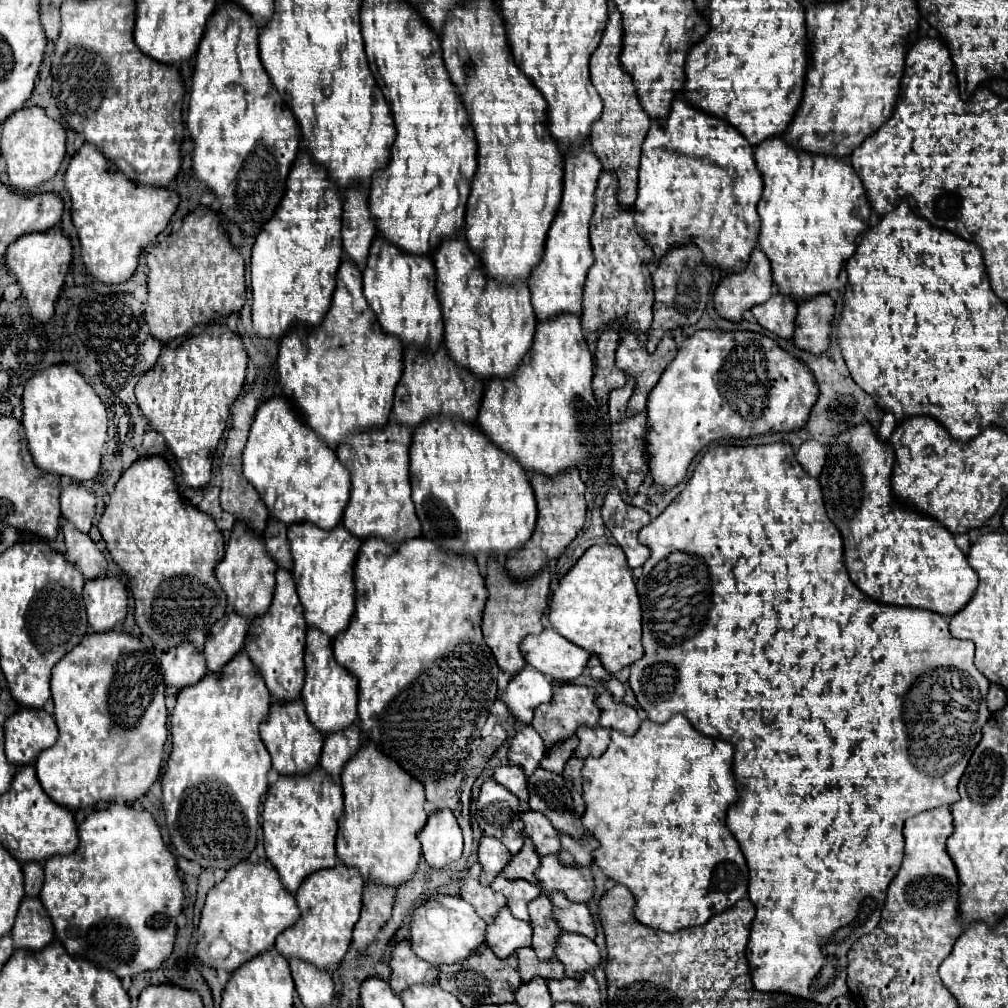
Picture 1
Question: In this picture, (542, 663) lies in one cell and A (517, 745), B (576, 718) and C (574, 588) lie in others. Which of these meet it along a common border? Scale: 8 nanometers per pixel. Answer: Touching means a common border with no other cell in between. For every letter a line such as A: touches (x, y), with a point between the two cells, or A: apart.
A: apart
B: touches (564, 681)
C: touches (570, 640)

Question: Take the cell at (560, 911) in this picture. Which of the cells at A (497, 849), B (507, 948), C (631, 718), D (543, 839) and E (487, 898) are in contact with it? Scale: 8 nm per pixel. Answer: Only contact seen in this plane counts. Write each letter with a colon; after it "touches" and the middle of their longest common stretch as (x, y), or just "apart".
A: apart
B: apart
C: apart
D: apart
E: apart

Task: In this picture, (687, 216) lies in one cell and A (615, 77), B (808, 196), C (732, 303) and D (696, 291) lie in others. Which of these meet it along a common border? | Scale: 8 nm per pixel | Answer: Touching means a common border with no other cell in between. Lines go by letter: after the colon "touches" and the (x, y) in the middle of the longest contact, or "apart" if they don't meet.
A: touches (639, 163)
B: touches (760, 196)
C: touches (745, 265)
D: touches (686, 244)

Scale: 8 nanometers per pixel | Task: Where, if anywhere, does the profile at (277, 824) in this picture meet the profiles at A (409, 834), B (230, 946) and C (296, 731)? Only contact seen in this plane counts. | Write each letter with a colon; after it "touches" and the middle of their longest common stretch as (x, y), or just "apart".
A: touches (338, 822)
B: touches (279, 879)
C: touches (300, 775)

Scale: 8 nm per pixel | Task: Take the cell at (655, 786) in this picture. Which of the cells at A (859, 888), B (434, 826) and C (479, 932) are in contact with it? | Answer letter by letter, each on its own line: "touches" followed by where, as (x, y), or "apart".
A: touches (734, 779)
B: apart
C: apart

